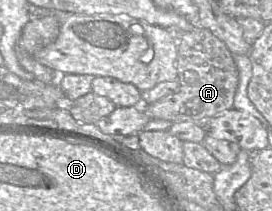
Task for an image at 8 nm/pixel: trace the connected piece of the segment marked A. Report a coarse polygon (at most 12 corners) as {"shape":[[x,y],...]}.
{"shape":[[210,30],[178,35],[179,89],[150,119],[203,124],[233,107],[234,55]]}

